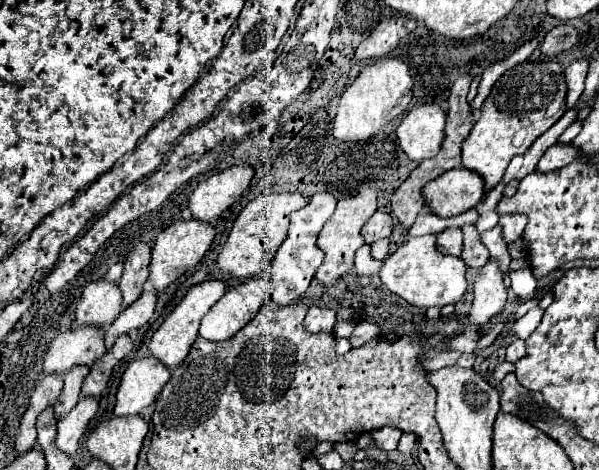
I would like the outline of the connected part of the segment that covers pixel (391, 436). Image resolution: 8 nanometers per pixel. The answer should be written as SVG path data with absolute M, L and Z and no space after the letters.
M383 426L383 428L379 428L379 430L373 430L369 436L371 436L371 442L373 442L373 446L375 446L375 448L391 452L391 450L395 450L395 448L397 448L401 434L403 434L403 432L401 432L401 430L397 430L397 428Z

